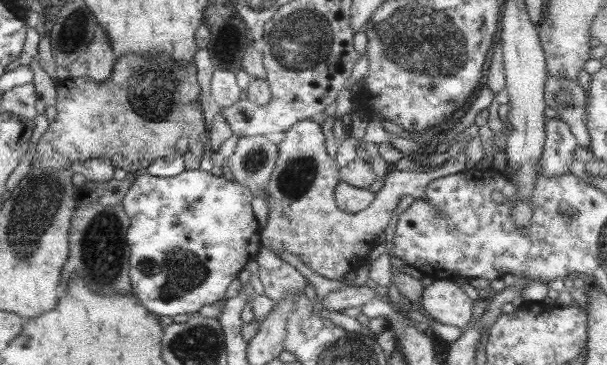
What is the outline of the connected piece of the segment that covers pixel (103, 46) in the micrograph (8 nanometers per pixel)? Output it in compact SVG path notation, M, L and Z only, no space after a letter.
M98 27L85 52L67 67L69 78L85 76L95 82L104 82L111 77L115 62L105 32L103 28Z

